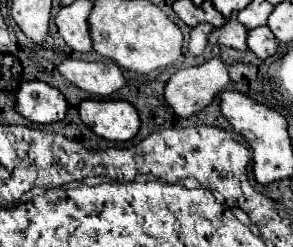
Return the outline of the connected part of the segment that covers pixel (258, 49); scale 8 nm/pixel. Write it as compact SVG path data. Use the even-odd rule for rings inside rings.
M268 26L248 30L246 44L248 44L248 50L252 50L262 60L266 60L268 56L272 56L276 52L276 40L274 40L274 34L270 32Z

